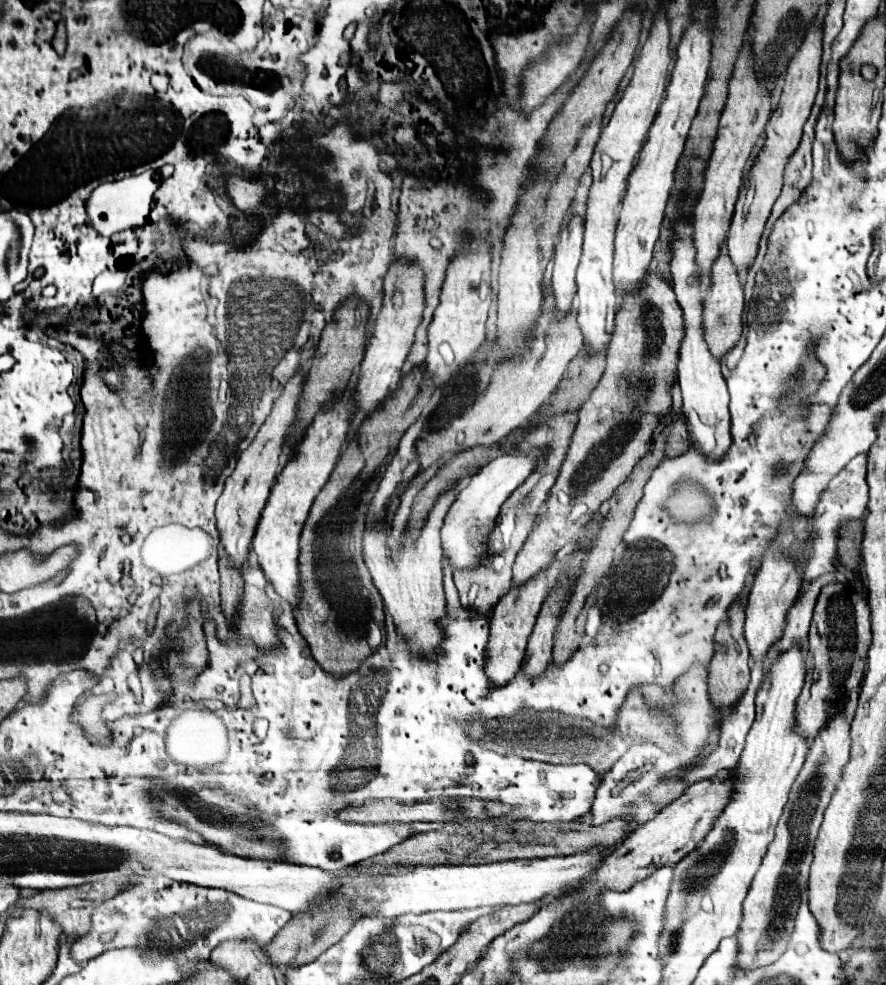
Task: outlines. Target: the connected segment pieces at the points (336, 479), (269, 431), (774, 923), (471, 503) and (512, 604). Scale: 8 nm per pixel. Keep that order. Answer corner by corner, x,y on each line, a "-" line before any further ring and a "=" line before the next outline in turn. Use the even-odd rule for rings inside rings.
421,367
401,379
399,387
359,425
359,433
343,449
327,487
317,495
315,507
311,507
311,515
303,527
299,541
301,595
293,615
311,655
325,673
347,675
355,671
373,653
369,641
375,635
381,635
381,639
385,635
383,601
371,581
361,551
363,523
383,475
381,467
397,451
401,435
415,423
433,393
=
299,367
295,375
285,383
281,395
275,399
273,409
265,423
261,425
259,433
255,435
253,443
241,453
235,471
225,479
225,489
221,497
217,499
217,529
223,541
223,549
229,555
229,561
235,565
235,569
243,571
243,565
247,563
247,553
249,545
255,535
257,521
261,517
261,511
265,507
265,501
269,497
269,491
275,483
275,477
279,473
279,463
281,463
281,453
285,447
285,439
289,433
289,427
293,427
297,419
297,407
301,401
303,393
303,383
305,383
305,373
=
841,711
827,721
825,731
819,733
809,745
803,769
799,771
791,787
789,801
779,819
775,839
771,841
769,851
763,857
763,863
753,877
749,893
743,901
743,919
737,931
737,967
755,969
771,965
787,949
795,925
795,911
799,909
801,897
807,889
809,865
813,861
813,845
819,825
823,821
823,811
827,809
835,785
841,779
841,771
849,761
849,727
851,725
847,719
847,711
=
531,449
527,455
521,453
499,455
491,459
487,465
483,465
475,475
471,475
471,479
451,505
441,529
441,543
449,565
457,569
469,569
477,565
475,555
485,555
487,535
495,525
495,517
499,515
503,501
511,495
511,491
515,491
515,487
523,483
523,479
527,479
535,471
541,455
547,455
547,449
-
471,537
475,537
475,545
471,543
=
543,571
543,575
529,579
527,583
523,583
523,587
511,587
495,605
491,615
491,635
489,635
487,653
485,653
485,665
487,665
485,673
491,679
491,683
505,685
521,669
527,639
531,635
539,607
547,595
547,589
549,589
549,577
547,577
547,571

